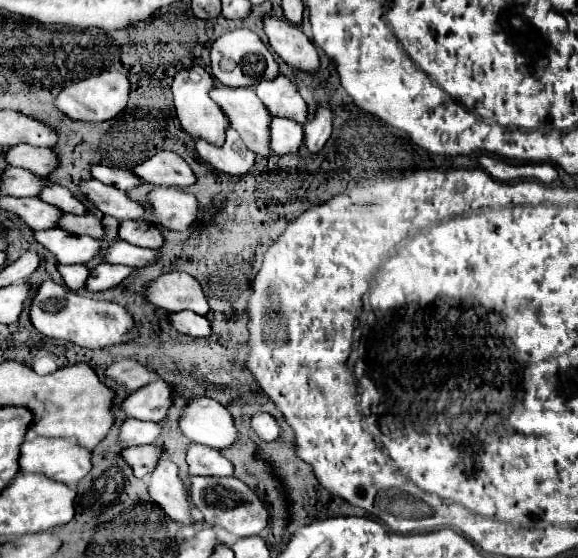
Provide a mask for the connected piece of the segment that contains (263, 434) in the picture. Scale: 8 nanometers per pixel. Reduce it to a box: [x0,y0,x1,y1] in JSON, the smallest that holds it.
[251,413,281,441]

